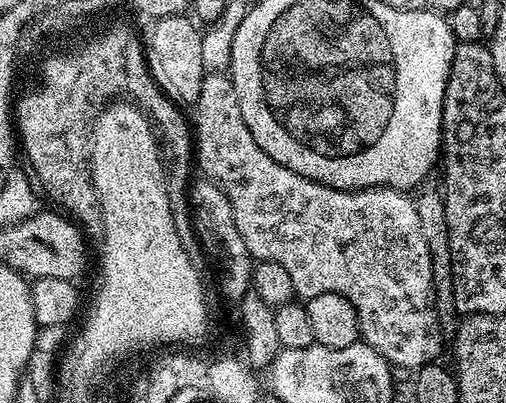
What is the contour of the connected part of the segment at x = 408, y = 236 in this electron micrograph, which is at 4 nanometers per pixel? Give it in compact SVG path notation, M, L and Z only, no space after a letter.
M234 86L202 88L194 111L195 163L200 163L203 175L219 185L229 199L230 210L234 210L234 226L238 226L238 234L242 234L242 242L246 242L252 260L278 262L278 266L290 274L295 295L305 301L318 294L342 294L356 311L360 340L378 350L378 354L397 369L419 370L437 363L444 345L446 348L446 339L436 317L431 254L422 235L415 199L396 188L331 188L302 174L294 174L294 170L286 170L286 166L274 162L274 158L254 142L254 134L250 134L246 122L242 122Z

